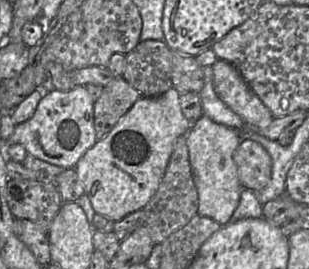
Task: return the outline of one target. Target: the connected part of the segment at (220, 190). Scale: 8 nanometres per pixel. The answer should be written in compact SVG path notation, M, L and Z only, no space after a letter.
M205 115L191 122L191 127L186 135L192 177L198 192L198 214L213 219L221 226L230 223L232 215L239 204L241 192L244 189L234 161L234 153L242 137L241 132L238 130L218 124Z

